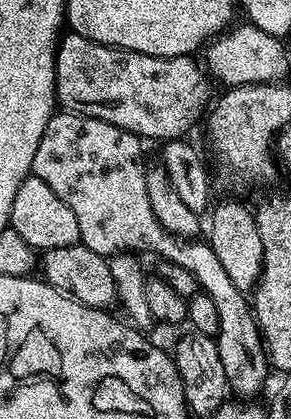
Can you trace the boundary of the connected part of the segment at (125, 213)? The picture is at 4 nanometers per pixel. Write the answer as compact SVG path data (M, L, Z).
M69 110L55 111L48 126L44 130L44 138L40 138L40 146L36 146L36 158L32 174L40 178L40 182L48 182L48 186L66 203L68 210L76 214L76 222L80 226L80 242L88 246L88 250L96 250L96 254L111 257L119 252L155 252L162 260L176 262L176 266L184 266L196 278L201 291L212 298L212 306L216 306L218 315L218 349L220 362L224 362L224 374L230 383L231 393L238 398L254 398L266 384L266 375L272 372L270 360L266 356L266 345L262 342L262 331L258 328L258 320L254 317L254 309L247 293L238 289L236 282L228 278L220 258L212 251L209 243L198 238L175 236L162 226L152 210L152 202L148 196L146 185L146 168L138 159L142 156L143 141L133 132L125 132L115 124L104 122L100 118L81 116L79 112Z

